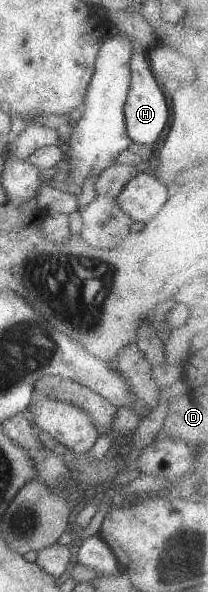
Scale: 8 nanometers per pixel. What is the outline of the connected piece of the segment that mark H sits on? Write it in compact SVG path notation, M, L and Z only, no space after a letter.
M137 46L131 56L129 62L129 87L126 95L126 100L123 104L123 113L125 116L125 125L127 135L130 137L131 142L138 144L146 144L150 147L154 144L160 136L160 132L166 126L168 120L168 108L164 102L164 96L160 88L156 85L152 73L148 68L145 49Z

